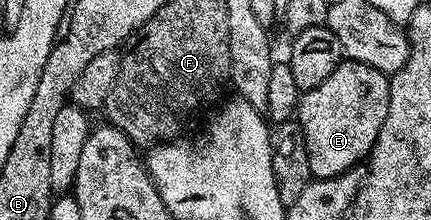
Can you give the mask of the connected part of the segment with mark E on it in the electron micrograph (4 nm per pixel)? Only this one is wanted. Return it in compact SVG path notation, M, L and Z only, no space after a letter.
M343 60L324 80L324 84L316 84L316 88L305 91L301 95L296 121L302 128L302 135L308 148L308 164L314 178L331 178L343 174L346 170L355 169L358 161L365 159L376 144L376 136L380 136L380 128L384 128L384 116L388 116L388 100L390 99L390 78L372 68L368 64Z

